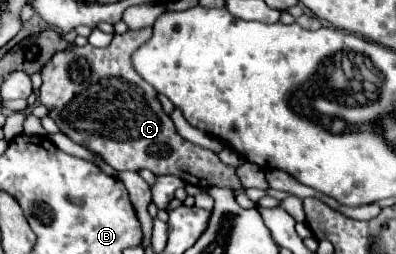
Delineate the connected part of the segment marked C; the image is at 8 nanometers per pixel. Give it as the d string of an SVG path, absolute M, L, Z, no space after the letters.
M144 28L114 36L112 44L106 48L86 44L82 48L74 46L72 50L54 54L54 58L40 72L44 80L38 96L40 104L50 110L48 116L58 124L60 132L64 132L76 144L86 146L102 156L118 172L138 172L146 168L156 176L178 176L186 184L206 180L206 188L240 186L236 168L222 164L220 176L218 154L184 140L176 132L172 118L162 110L154 86L150 86L134 70L132 54L146 44L150 36L152 28Z

